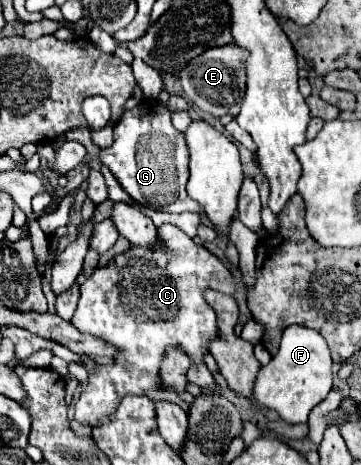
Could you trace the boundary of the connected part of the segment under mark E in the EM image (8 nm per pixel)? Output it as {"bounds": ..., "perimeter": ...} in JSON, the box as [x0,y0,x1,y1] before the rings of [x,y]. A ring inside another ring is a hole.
{"bounds":[180,44,248,116],"perimeter":[[[238,44],[206,50],[180,72],[180,82],[186,96],[204,112],[212,116],[236,114],[236,106],[242,104],[246,92],[246,56],[248,52]]]}

